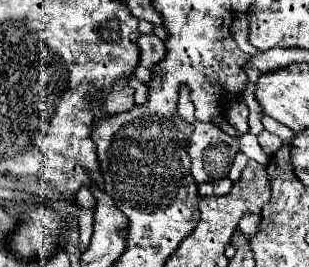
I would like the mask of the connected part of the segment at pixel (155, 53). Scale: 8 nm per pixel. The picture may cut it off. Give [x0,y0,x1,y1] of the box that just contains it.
[138,34,164,68]

